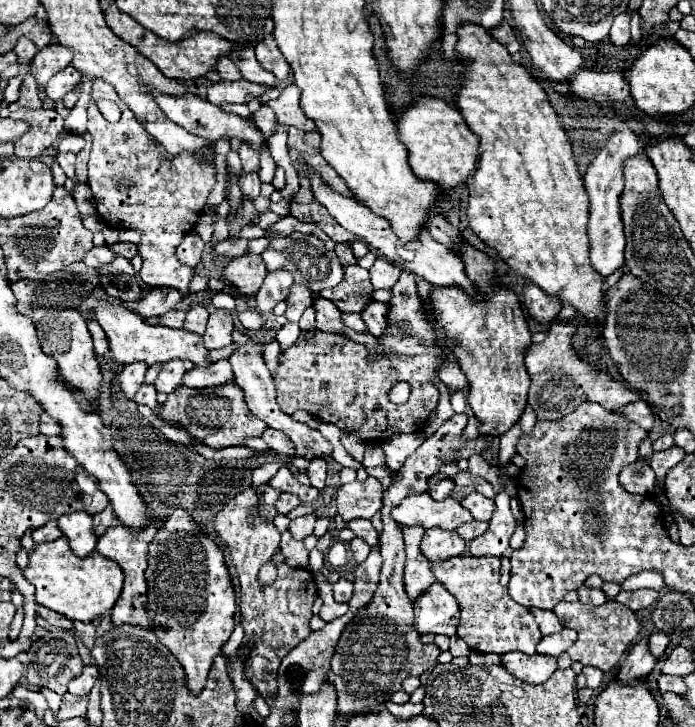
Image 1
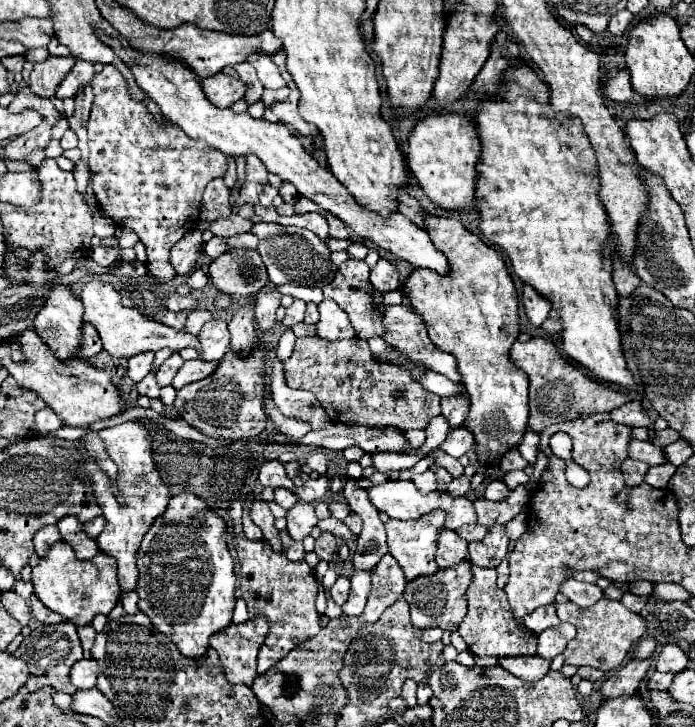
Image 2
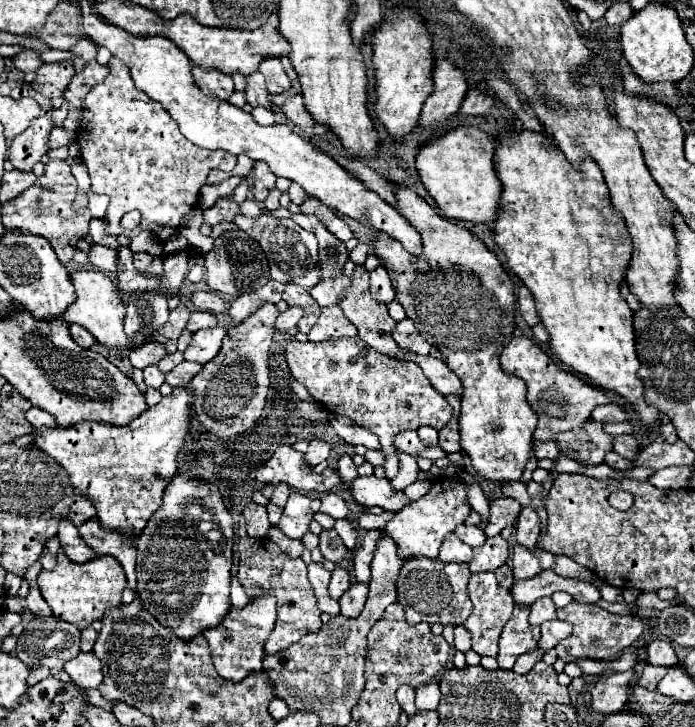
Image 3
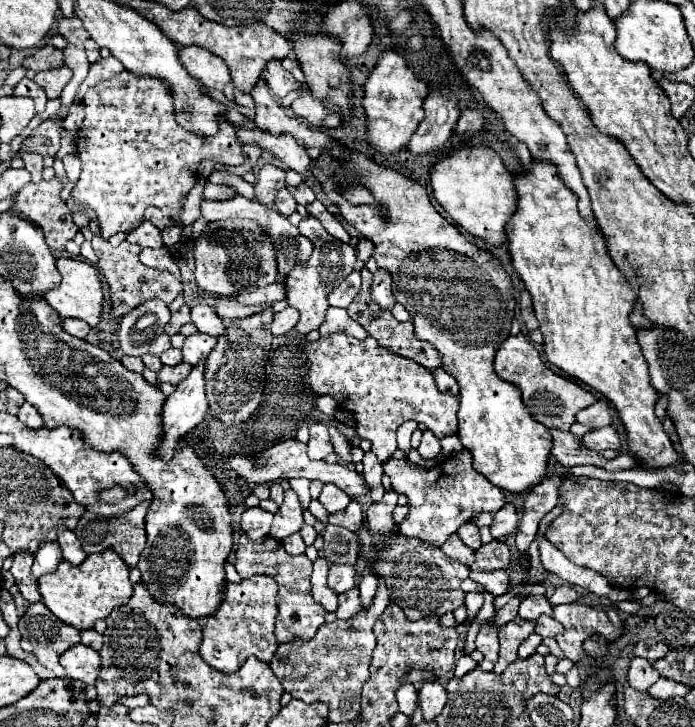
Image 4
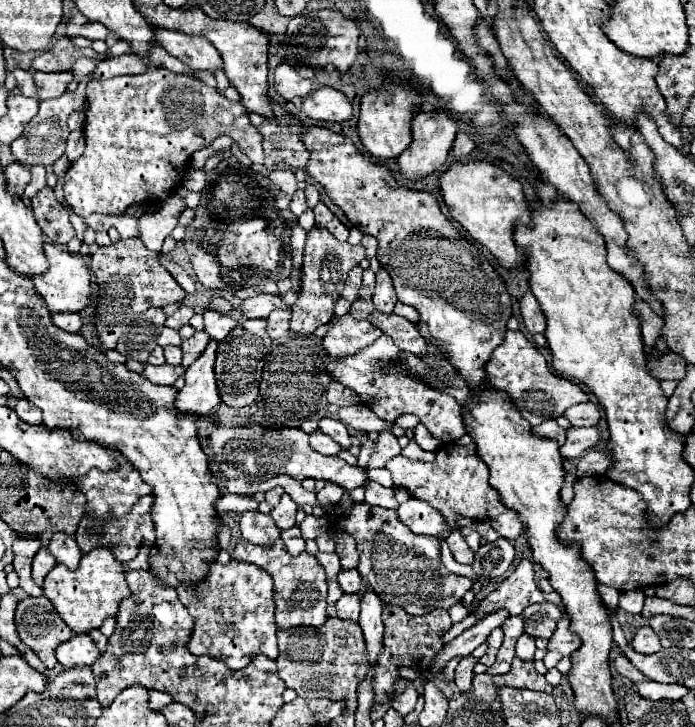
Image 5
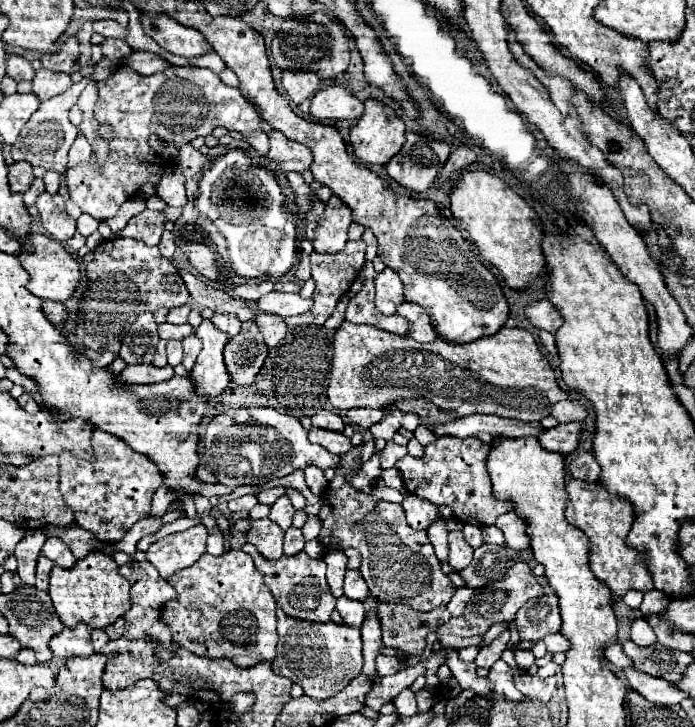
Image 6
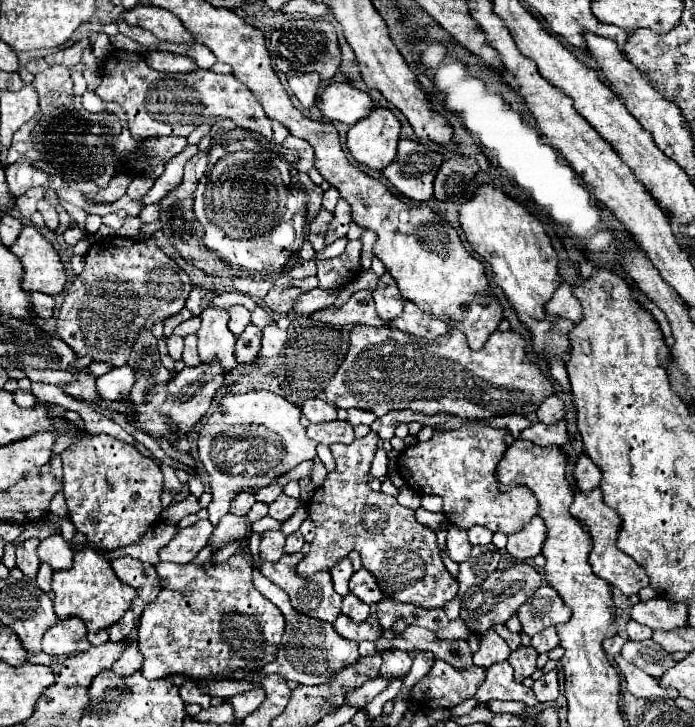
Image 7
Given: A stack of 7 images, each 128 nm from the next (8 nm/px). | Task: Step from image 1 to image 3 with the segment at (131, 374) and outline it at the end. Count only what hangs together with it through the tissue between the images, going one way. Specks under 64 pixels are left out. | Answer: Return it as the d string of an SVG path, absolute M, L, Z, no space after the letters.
M146 342L140 348L130 352L130 364L138 370L144 370L146 366L158 364L164 358L164 354L166 354L166 350L164 350L162 342Z

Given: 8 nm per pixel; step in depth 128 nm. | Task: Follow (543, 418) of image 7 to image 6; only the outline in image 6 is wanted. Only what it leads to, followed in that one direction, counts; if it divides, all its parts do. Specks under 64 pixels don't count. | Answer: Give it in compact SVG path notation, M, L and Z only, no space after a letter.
M564 400L552 408L552 416L558 418L558 422L584 422L588 406L580 400Z

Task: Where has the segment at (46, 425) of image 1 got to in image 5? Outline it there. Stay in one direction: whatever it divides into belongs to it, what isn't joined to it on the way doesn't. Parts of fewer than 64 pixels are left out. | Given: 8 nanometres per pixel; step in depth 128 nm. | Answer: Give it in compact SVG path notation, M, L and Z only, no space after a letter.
M20 398L14 410L26 424L42 424L42 412L32 402L28 402L26 398Z

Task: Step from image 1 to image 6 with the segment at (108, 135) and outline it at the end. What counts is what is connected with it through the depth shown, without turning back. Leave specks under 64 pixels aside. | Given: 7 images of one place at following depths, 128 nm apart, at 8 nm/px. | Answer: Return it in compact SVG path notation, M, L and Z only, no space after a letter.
M120 66L108 80L98 82L98 90L100 96L94 108L94 118L100 124L108 124L112 128L108 160L98 168L98 162L92 156L88 164L82 162L66 170L70 200L96 220L116 216L118 208L128 198L136 196L146 182L158 186L164 170L170 164L150 148L150 134L156 134L170 146L182 148L194 138L208 136L214 128L224 126L228 130L240 132L260 156L266 156L268 152L268 136L260 128L260 116L256 108L240 94L238 88L222 84L222 80L208 68L170 66L164 72L140 76L134 70Z

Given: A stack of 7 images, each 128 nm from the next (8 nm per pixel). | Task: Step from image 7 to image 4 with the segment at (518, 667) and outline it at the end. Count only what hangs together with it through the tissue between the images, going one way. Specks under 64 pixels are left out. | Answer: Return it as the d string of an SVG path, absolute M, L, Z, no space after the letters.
M530 634L530 636L522 642L522 646L520 646L520 650L518 650L518 656L520 656L520 658L532 656L532 654L536 652L536 648L538 648L540 642L542 642L542 638L540 638L538 634Z

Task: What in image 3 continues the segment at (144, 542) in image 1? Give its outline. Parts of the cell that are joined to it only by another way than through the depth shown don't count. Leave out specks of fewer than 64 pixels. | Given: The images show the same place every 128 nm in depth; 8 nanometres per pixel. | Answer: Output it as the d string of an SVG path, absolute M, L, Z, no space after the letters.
M182 386L126 426L80 422L70 428L34 428L30 434L38 434L34 446L68 470L74 492L98 506L98 518L106 530L140 536L150 516L160 508L168 480L176 474L176 454L188 434L192 398L192 392Z

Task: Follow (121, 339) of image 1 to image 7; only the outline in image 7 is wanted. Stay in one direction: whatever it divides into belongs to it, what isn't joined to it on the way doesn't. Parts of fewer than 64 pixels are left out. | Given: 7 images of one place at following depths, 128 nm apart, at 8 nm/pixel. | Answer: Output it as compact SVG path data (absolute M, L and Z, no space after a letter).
M26 226L10 248L24 266L22 288L26 292L42 292L56 296L64 290L68 274L54 246L32 226Z

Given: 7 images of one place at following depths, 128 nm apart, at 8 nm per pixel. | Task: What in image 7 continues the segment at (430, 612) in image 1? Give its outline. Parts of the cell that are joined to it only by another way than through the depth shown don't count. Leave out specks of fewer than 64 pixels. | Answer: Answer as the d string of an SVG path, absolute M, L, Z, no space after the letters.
M370 432L364 438L356 438L352 444L330 446L336 470L328 474L326 482L308 502L308 516L316 524L316 538L312 540L306 558L298 564L298 574L306 578L322 568L332 568L336 560L356 550L362 558L362 566L376 576L386 598L428 610L442 608L458 594L458 582L442 564L436 534L422 526L414 512L400 506L394 496L370 490L366 472L370 470L376 442L378 434Z

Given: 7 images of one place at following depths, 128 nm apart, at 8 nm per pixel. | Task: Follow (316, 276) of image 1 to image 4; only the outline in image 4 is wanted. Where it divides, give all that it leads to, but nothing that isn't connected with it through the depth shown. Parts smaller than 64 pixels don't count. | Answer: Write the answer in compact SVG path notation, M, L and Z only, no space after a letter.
M236 196L234 200L228 200L228 202L214 202L214 200L204 200L202 202L202 216L206 220L230 220L230 218L250 218L254 220L264 234L270 236L274 248L276 248L276 264L278 264L278 278L286 278L288 272L296 266L296 264L306 264L308 262L308 256L312 254L312 242L300 234L300 230L296 226L292 226L288 222L286 216L282 216L280 212L260 204L258 200L246 200L242 196Z

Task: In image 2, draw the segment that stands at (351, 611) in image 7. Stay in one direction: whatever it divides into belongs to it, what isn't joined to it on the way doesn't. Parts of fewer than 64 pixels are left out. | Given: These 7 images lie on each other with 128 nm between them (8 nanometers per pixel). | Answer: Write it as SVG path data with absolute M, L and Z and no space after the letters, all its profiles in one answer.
M354 572L350 582L352 582L350 596L342 608L344 608L344 614L358 616L358 614L362 614L368 594L370 594L370 572Z

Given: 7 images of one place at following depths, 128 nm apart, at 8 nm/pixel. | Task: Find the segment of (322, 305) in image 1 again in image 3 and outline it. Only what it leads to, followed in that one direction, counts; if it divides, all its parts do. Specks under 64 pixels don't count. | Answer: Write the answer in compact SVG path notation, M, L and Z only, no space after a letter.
M326 306L322 308L322 314L316 322L316 326L310 330L308 338L312 342L330 340L330 338L350 338L356 336L356 326L342 314L340 306Z

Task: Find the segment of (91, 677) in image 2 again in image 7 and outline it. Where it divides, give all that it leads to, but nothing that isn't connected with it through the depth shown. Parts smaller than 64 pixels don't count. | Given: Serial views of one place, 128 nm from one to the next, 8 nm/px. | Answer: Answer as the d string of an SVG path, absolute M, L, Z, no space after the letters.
M80 618L60 620L56 626L48 628L42 640L42 648L46 654L52 656L64 656L72 652L86 652L90 648L90 642L86 638L86 628Z

